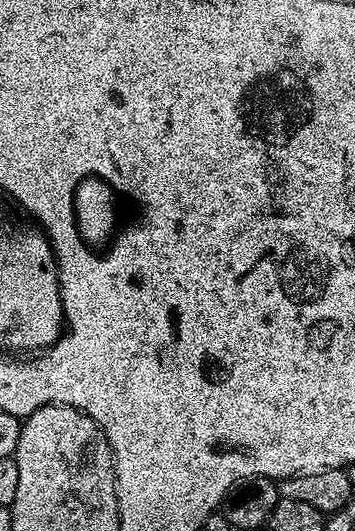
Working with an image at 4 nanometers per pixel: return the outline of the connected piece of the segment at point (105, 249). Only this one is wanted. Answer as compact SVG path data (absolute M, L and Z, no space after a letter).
M83 173L71 188L71 216L75 237L82 249L87 249L90 257L105 260L111 257L119 237L128 231L137 231L145 223L144 202L127 189L120 189L115 181L107 181L103 173Z

